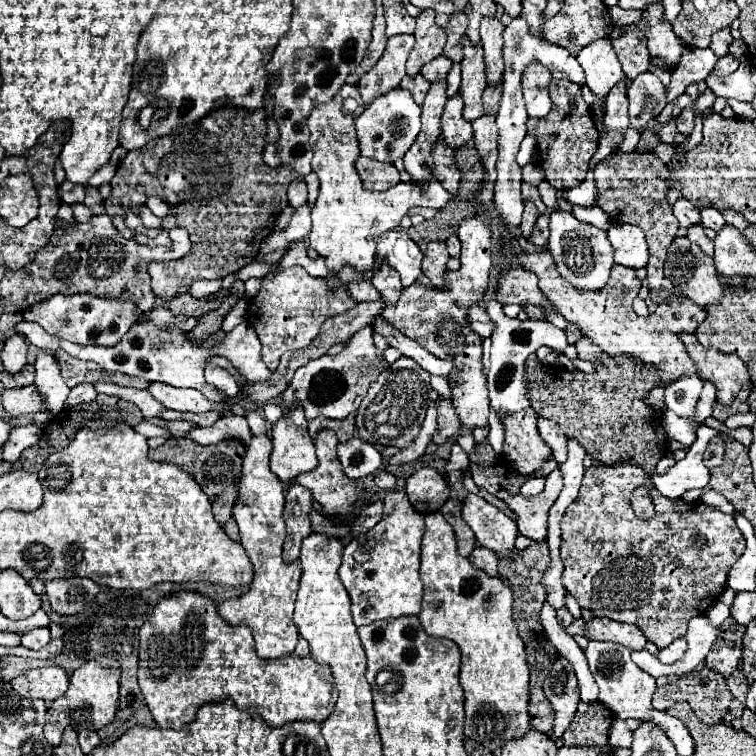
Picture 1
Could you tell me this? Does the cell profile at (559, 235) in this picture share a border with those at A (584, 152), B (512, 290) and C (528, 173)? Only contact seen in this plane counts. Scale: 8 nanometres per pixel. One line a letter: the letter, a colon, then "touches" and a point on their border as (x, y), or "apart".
A: apart
B: apart
C: apart

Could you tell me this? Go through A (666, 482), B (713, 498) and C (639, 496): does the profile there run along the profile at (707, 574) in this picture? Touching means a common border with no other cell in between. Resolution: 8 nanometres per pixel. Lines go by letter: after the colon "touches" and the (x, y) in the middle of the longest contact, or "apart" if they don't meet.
A: touches (664, 494)
B: touches (715, 508)
C: touches (651, 501)

